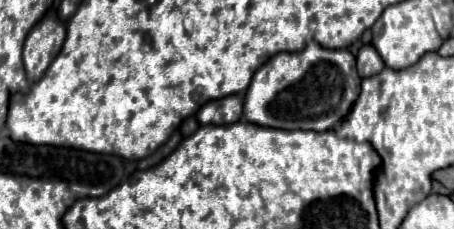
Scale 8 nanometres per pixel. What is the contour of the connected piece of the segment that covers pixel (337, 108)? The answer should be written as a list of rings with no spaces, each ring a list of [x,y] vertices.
[[[310,40],[300,52],[280,52],[260,66],[244,96],[244,116],[260,126],[282,130],[332,130],[360,94],[356,60],[348,50],[330,50]]]

